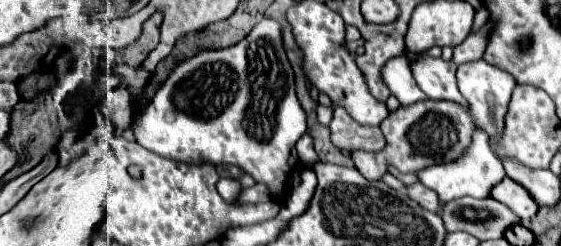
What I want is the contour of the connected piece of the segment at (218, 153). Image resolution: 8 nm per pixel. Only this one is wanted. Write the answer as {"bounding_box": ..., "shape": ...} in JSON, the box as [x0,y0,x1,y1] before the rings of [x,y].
{"bounding_box":[130,18,306,198],"shape":[[[262,18],[238,44],[220,50],[200,50],[196,56],[182,60],[142,112],[132,116],[130,128],[138,144],[160,156],[192,164],[236,164],[254,176],[256,182],[268,184],[274,198],[282,198],[288,176],[298,166],[296,140],[306,132],[306,112],[296,98],[294,72],[282,42],[282,26],[272,18]]]}

